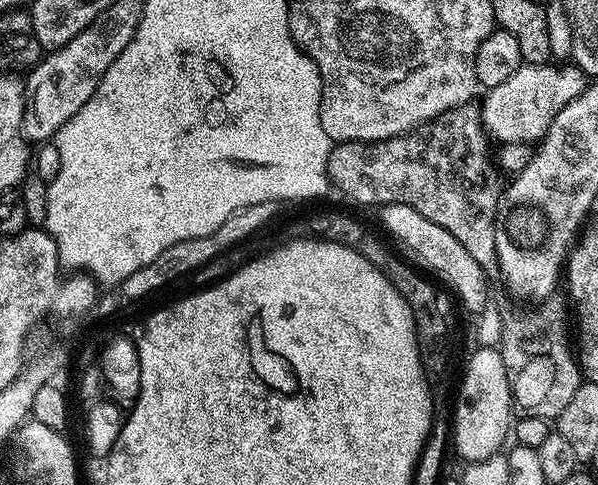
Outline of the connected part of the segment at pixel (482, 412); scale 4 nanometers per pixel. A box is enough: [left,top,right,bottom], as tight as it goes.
[450,346,514,463]

